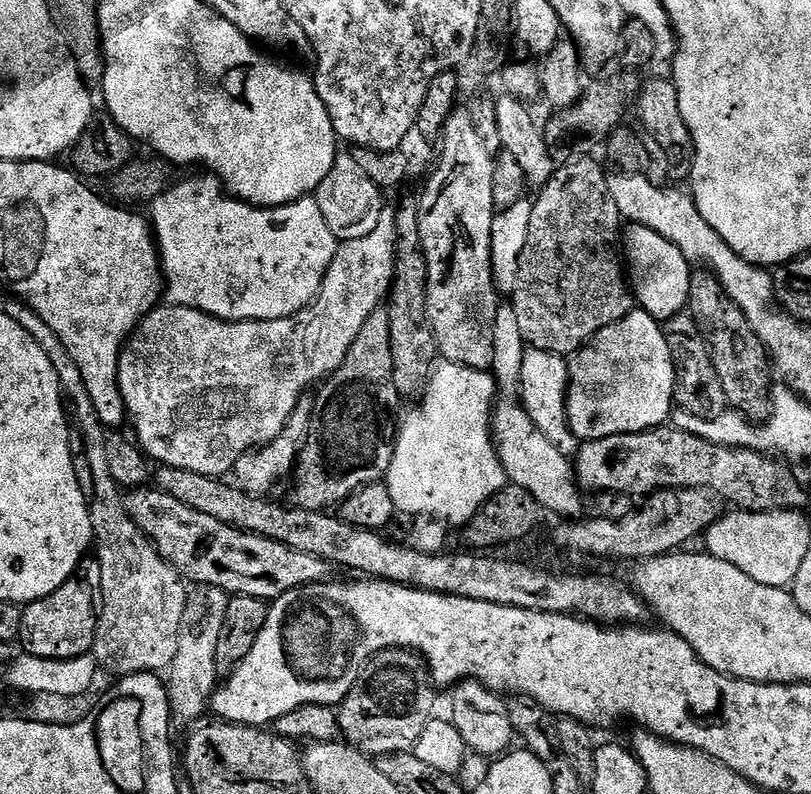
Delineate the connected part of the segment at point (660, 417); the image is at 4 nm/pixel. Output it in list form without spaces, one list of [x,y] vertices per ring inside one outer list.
[[[634,310],[626,318],[615,320],[610,326],[598,330],[598,334],[593,336],[579,352],[571,357],[566,415],[569,429],[576,436],[576,439],[580,442],[601,440],[607,436],[621,436],[627,432],[647,432],[650,428],[659,428],[669,423],[668,415],[671,414],[672,408],[674,409],[674,401],[677,399],[678,360],[668,360],[668,345],[664,344],[664,324],[655,316],[650,315],[649,312]]]

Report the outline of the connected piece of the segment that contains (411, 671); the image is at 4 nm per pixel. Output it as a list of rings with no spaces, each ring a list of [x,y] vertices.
[[[417,652],[380,653],[369,663],[358,684],[352,688],[338,714],[338,726],[345,734],[347,743],[358,748],[364,755],[372,758],[390,756],[396,753],[409,752],[421,740],[432,720],[436,708],[438,685],[434,682],[434,672],[426,668],[424,656]]]

